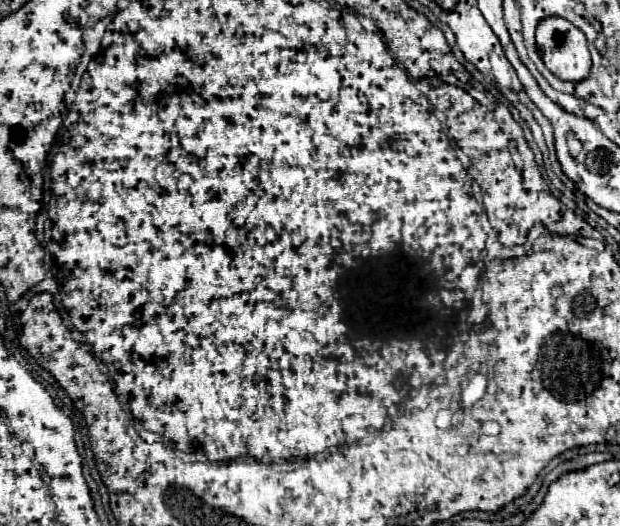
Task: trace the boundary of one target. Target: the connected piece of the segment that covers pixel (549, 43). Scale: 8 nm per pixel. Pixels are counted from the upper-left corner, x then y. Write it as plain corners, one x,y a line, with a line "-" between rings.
548,16
548,18
540,20
540,24
536,26
536,44
538,44
538,54
544,60
546,68
552,74
556,74
558,78
570,80
570,82
580,82
588,76
592,62
590,62
586,36
566,18

